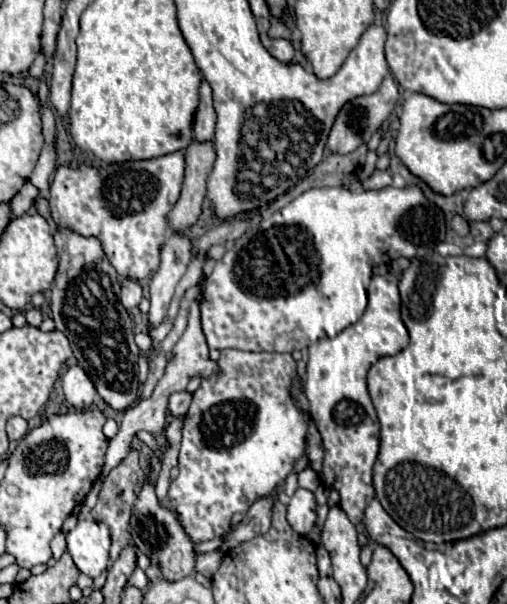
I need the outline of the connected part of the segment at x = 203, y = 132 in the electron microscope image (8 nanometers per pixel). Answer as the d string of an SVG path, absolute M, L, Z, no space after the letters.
M206 80L200 84L200 104L196 108L196 124L194 124L194 136L196 140L212 140L214 136L214 124L216 114L212 108L212 90Z

